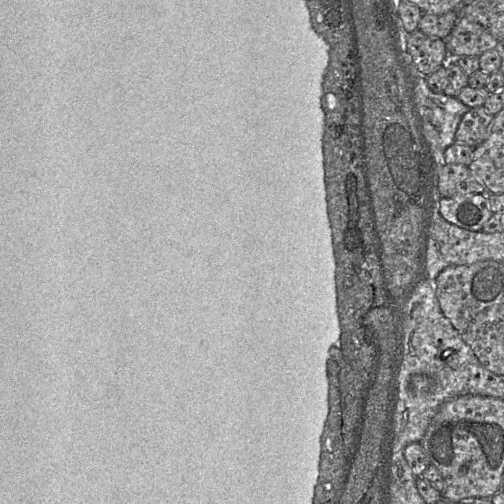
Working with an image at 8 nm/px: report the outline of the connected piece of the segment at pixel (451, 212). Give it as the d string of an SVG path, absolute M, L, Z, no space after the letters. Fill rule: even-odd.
M485 194L443 197L439 210L446 221L469 231L482 231L484 224L494 214Z

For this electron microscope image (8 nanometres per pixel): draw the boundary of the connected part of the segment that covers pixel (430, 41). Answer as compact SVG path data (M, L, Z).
M419 29L408 34L408 52L416 72L425 77L445 66L451 59L446 39L428 36Z

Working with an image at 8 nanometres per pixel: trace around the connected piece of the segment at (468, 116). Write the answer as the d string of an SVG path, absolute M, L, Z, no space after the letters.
M483 106L470 108L466 112L455 133L455 140L471 148L482 144L489 135L489 124L495 115L489 114Z

